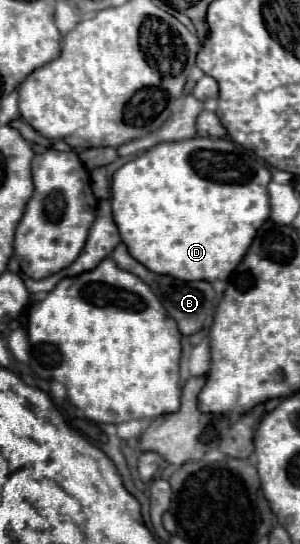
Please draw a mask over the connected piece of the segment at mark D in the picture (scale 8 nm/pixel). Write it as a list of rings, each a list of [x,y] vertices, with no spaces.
[[[190,138],[190,140],[180,140],[180,142],[156,144],[154,148],[144,152],[140,158],[124,164],[112,176],[112,214],[114,214],[114,222],[120,230],[122,242],[128,246],[130,254],[138,262],[142,262],[148,270],[154,270],[156,274],[170,274],[170,276],[180,278],[180,280],[208,280],[208,282],[226,280],[232,274],[232,270],[240,264],[240,260],[244,258],[246,250],[250,248],[252,240],[256,237],[258,230],[262,228],[262,224],[270,219],[268,184],[272,180],[272,174],[258,160],[260,158],[254,152],[242,150],[242,146],[238,146],[236,142],[224,140],[224,138]]]

